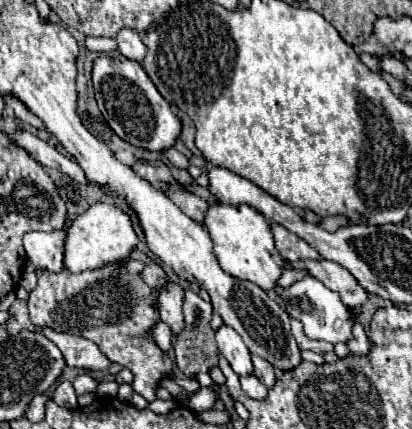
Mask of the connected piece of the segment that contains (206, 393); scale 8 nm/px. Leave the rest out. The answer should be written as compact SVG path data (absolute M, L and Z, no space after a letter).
M218 385L200 387L200 391L196 391L196 393L190 397L188 405L190 405L190 409L196 411L196 413L200 413L200 411L210 411L210 409L214 409L214 403L218 401L218 397L220 397L220 387L218 387Z

